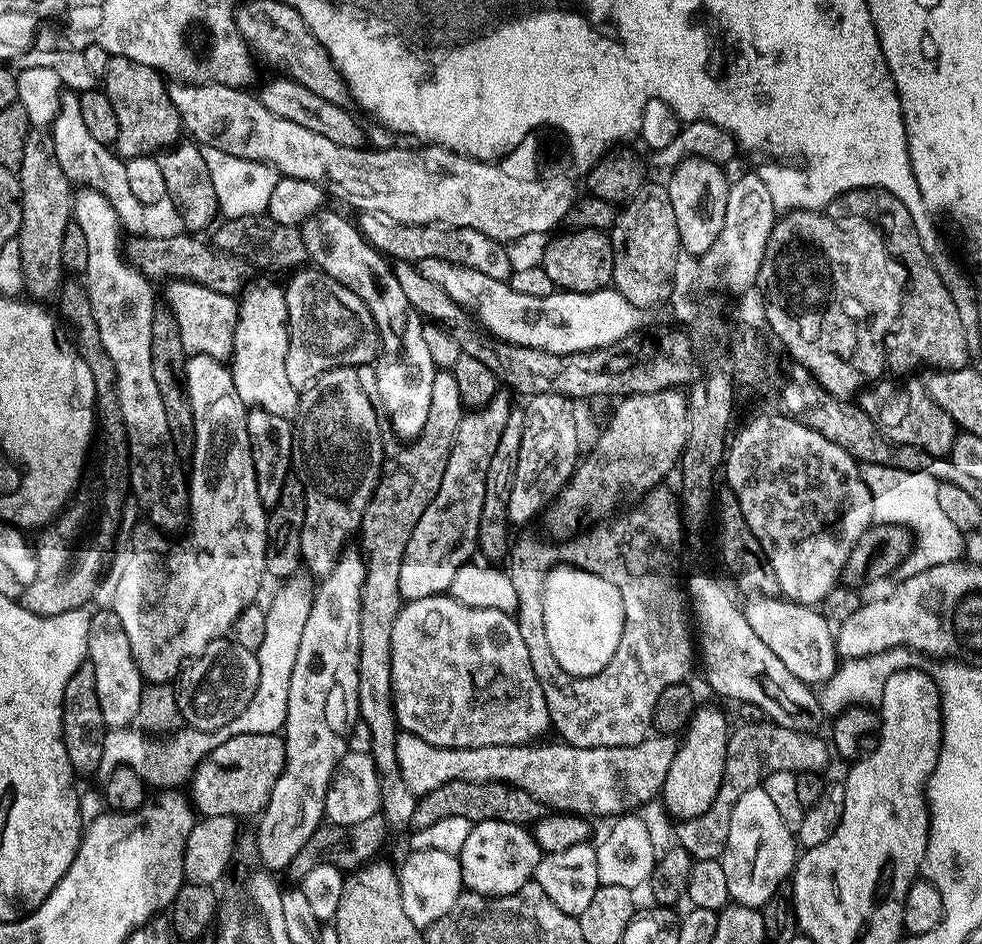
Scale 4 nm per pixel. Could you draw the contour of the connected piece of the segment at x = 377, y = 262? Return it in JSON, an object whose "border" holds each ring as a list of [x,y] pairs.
{"border":[[[321,210],[303,223],[302,231],[308,251],[308,260],[319,271],[342,282],[342,286],[354,290],[354,294],[358,294],[358,298],[366,302],[380,331],[380,354],[374,361],[380,395],[379,407],[387,423],[388,420],[392,423],[391,431],[399,436],[401,441],[417,440],[422,430],[426,430],[426,418],[430,418],[430,398],[434,395],[434,378],[438,371],[434,358],[430,358],[430,349],[426,346],[424,317],[418,310],[414,310],[414,306],[410,306],[410,301],[406,299],[406,294],[402,291],[402,285],[398,282],[393,265],[373,244],[368,243],[368,239],[362,235],[353,221],[351,224],[346,217],[339,216],[336,212]]]}

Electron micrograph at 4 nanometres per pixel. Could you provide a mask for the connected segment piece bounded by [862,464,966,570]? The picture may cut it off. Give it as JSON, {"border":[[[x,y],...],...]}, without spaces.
{"border":[[[866,464],[863,465],[862,475],[870,490],[873,521],[878,524],[900,524],[914,537],[912,553],[904,559],[905,569],[919,570],[938,566],[942,562],[958,560],[965,555],[965,533],[960,532],[941,511],[938,482],[930,478],[930,474],[891,468],[885,464]]]}

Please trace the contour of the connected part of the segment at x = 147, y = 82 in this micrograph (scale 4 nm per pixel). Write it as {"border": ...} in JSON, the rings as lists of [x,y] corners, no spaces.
{"border":[[[121,56],[108,58],[102,91],[114,105],[114,114],[118,114],[118,138],[114,151],[125,161],[133,160],[136,156],[159,153],[181,139],[180,114],[168,97],[169,85],[163,79],[165,77],[153,66],[142,66],[142,62]]]}

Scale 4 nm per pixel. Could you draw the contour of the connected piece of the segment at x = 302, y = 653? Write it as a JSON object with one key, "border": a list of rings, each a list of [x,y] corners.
{"border":[[[349,546],[336,560],[334,570],[319,581],[315,589],[306,626],[302,626],[302,642],[298,642],[298,658],[294,658],[294,674],[290,674],[290,702],[286,702],[284,737],[284,769],[274,784],[268,804],[258,817],[256,852],[265,869],[283,873],[298,858],[298,850],[322,826],[326,790],[341,758],[348,752],[348,735],[360,714],[358,698],[358,654],[362,642],[362,590],[366,582],[364,553]]]}

